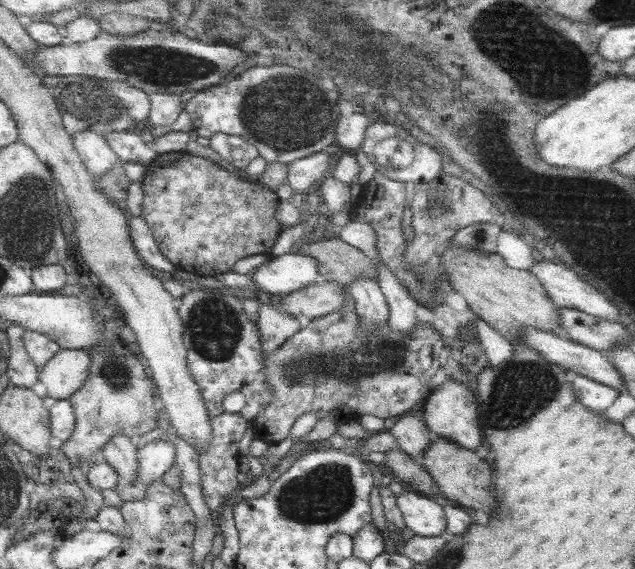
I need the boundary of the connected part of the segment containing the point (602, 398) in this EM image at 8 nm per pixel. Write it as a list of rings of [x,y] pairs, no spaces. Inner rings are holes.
[[[576,376],[572,380],[574,396],[580,404],[584,404],[590,412],[604,412],[604,408],[610,408],[610,404],[618,398],[618,390],[602,386],[594,380],[588,380],[584,376]]]

